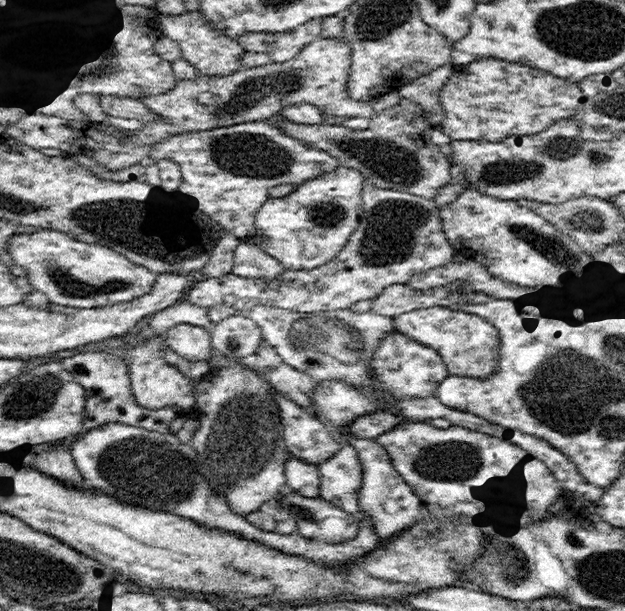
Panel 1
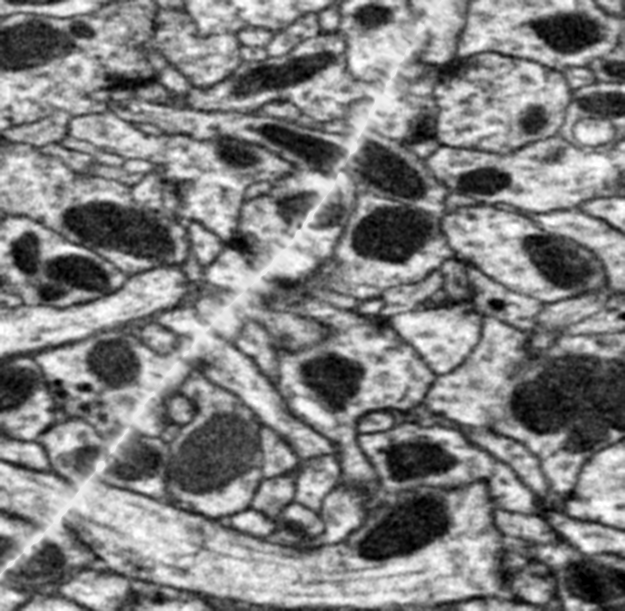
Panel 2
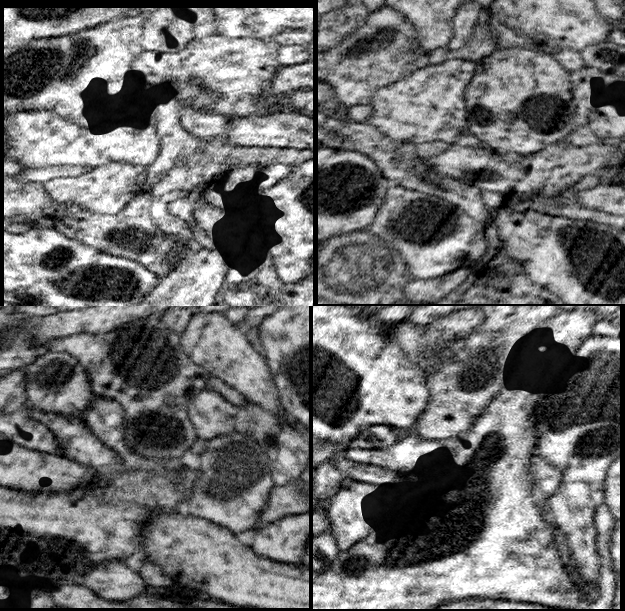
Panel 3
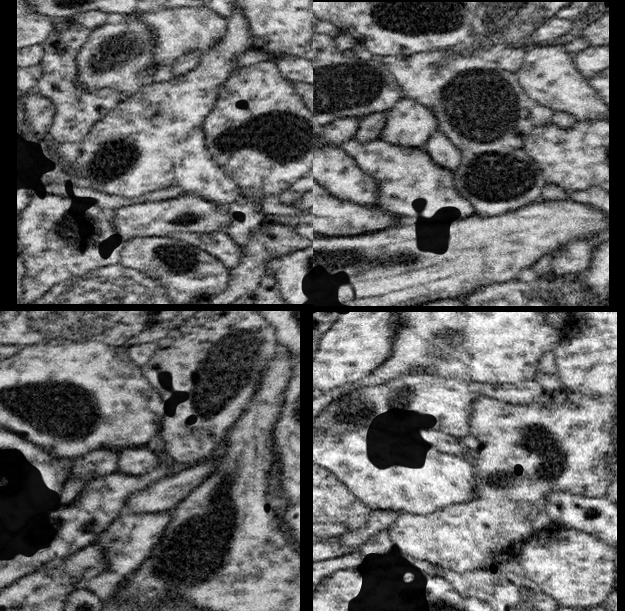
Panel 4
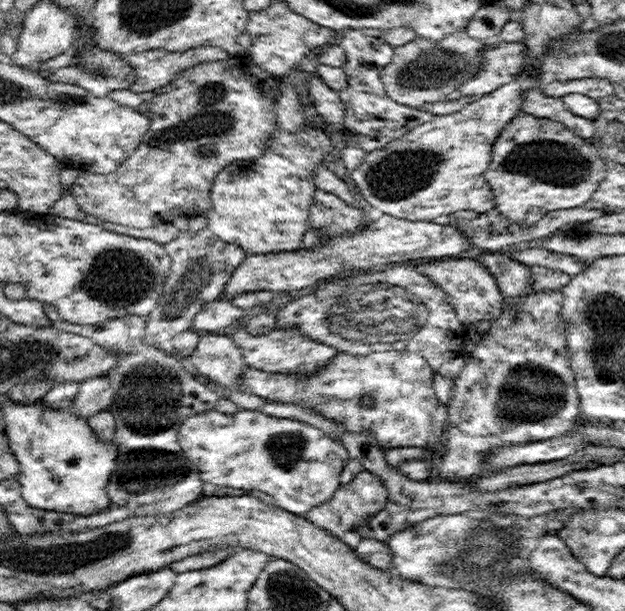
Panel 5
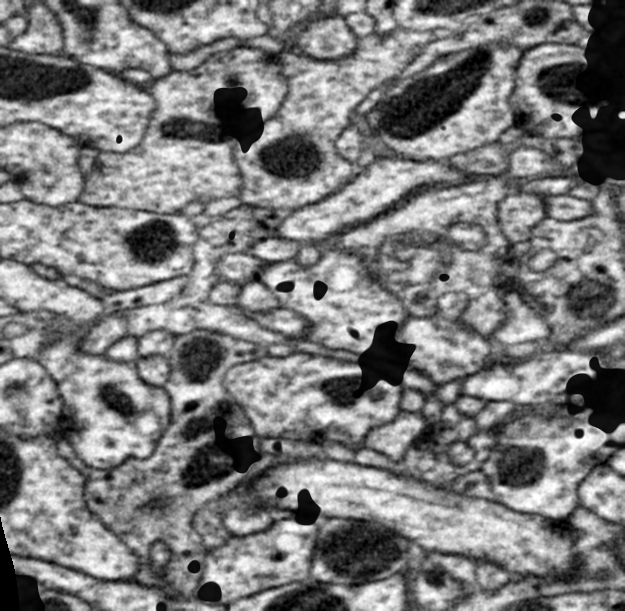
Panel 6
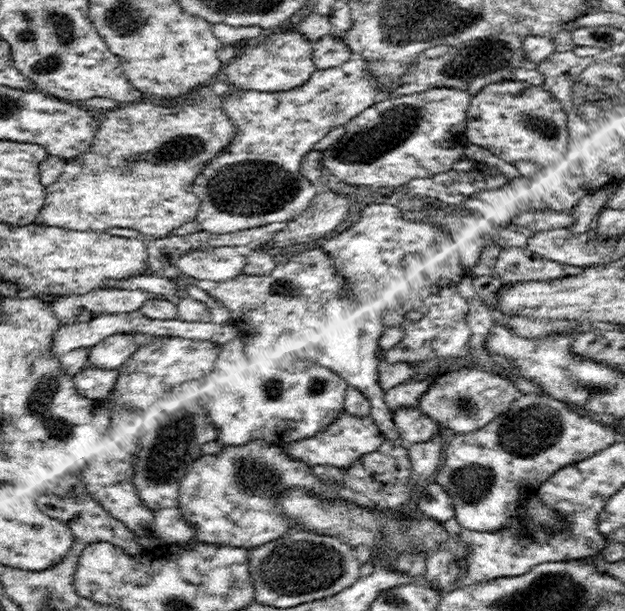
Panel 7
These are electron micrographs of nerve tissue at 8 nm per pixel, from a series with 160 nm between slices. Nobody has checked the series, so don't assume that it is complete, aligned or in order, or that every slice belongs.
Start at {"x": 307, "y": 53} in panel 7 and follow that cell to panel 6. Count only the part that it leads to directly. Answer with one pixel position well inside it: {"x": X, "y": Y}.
{"x": 330, "y": 37}

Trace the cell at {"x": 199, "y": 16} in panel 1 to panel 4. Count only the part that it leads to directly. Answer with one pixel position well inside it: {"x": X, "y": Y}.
{"x": 566, "y": 442}

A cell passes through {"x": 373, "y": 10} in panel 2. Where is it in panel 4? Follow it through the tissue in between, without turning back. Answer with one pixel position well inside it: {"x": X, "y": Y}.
{"x": 178, "y": 29}

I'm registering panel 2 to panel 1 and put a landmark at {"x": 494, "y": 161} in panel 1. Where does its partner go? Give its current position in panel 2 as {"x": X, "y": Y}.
{"x": 484, "y": 163}

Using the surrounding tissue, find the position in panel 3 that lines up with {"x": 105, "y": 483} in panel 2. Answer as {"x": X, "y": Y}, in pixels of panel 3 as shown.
{"x": 136, "y": 488}

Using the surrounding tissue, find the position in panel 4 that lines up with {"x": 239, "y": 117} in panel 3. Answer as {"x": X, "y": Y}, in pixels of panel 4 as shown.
{"x": 578, "y": 477}

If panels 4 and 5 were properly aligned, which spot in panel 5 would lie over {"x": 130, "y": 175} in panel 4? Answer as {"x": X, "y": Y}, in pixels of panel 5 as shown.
{"x": 411, "y": 191}

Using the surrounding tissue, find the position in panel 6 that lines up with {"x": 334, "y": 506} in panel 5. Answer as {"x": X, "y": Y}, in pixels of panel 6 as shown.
{"x": 400, "y": 448}

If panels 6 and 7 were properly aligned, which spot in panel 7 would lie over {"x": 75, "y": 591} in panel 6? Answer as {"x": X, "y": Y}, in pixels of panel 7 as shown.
{"x": 13, "y": 584}

